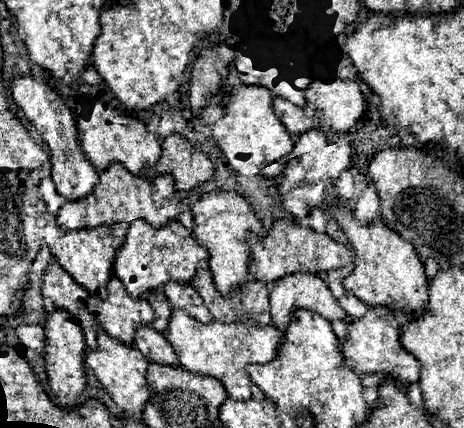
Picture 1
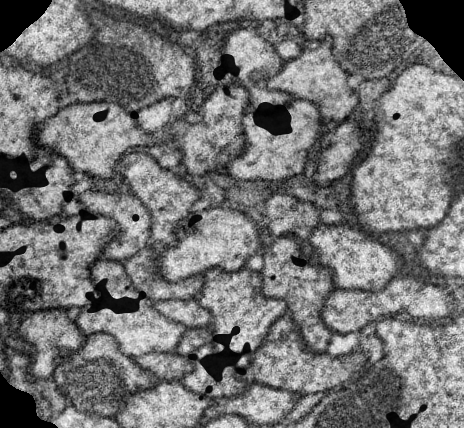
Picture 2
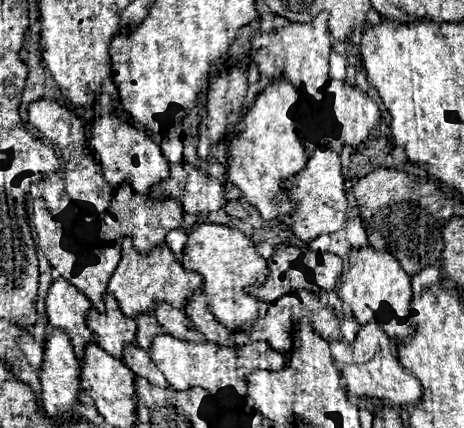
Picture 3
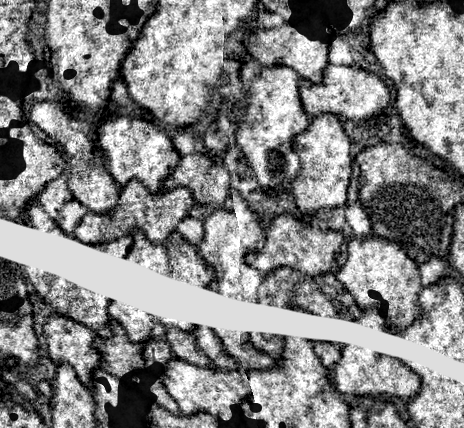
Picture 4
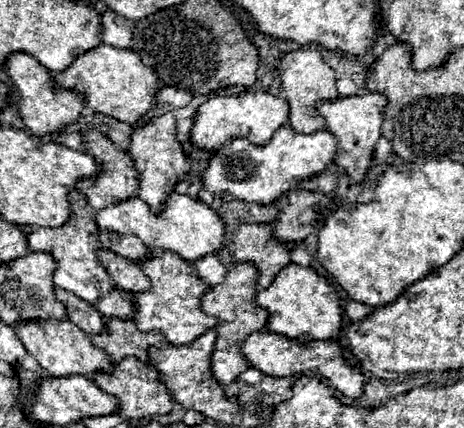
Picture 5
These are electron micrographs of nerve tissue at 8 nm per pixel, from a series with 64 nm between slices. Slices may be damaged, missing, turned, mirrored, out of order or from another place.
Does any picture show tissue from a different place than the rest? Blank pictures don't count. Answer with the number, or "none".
none

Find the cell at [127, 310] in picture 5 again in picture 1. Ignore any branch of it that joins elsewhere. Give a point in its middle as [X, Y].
[161, 305]

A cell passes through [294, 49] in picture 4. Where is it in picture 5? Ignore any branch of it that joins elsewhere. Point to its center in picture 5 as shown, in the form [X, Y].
[356, 120]

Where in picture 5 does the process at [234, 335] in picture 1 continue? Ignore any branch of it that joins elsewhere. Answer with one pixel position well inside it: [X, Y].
[74, 245]

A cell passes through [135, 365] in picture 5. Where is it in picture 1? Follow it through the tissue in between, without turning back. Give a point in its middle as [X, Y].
[57, 283]

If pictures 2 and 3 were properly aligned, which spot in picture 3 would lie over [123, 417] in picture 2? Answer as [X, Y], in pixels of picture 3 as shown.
[122, 419]

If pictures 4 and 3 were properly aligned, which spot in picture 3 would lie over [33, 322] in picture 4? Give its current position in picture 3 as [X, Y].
[40, 295]

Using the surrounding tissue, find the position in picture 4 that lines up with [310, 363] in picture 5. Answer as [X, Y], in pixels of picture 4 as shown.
[77, 160]

